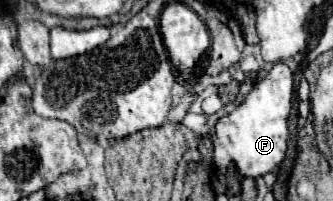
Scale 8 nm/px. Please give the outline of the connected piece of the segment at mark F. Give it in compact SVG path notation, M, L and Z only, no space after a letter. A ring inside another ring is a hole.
M275 64L273 70L249 92L247 100L239 104L231 114L221 118L215 124L217 140L215 146L215 164L221 172L225 172L229 162L235 162L243 176L259 178L271 170L275 170L285 158L287 150L287 118L291 112L293 100L293 74L285 64Z

